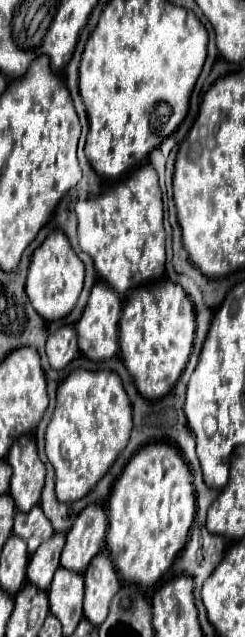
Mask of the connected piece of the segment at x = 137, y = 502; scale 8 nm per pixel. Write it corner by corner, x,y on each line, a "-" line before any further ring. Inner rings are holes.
166,443
142,447
124,467
108,501
106,547
120,579
154,585
174,563
196,517
196,495
186,461

